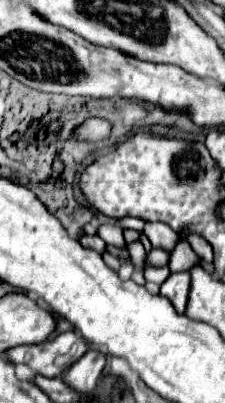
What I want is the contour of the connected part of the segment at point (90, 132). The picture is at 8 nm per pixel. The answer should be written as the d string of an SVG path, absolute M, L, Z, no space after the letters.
M88 119L80 129L78 129L82 139L92 139L92 141L100 141L104 137L108 137L110 133L110 123L106 119Z

